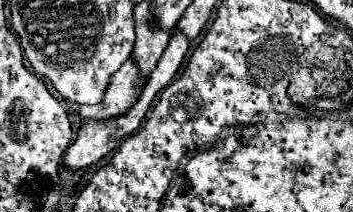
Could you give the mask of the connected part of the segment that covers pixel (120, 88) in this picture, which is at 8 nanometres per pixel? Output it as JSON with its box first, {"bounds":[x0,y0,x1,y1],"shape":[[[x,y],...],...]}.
{"bounds":[80,59,146,119],"shape":[[[128,59],[110,79],[110,85],[106,89],[104,101],[96,107],[80,107],[80,117],[88,119],[110,119],[116,115],[126,113],[138,99],[140,91],[144,89],[146,79],[140,75],[140,69],[136,67],[134,59]]]}

